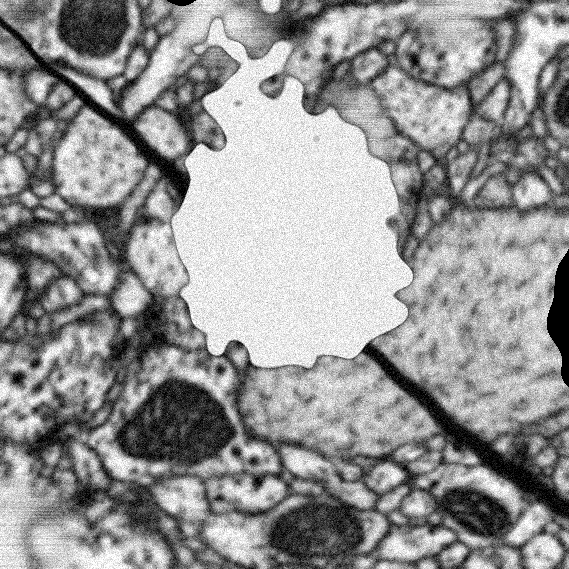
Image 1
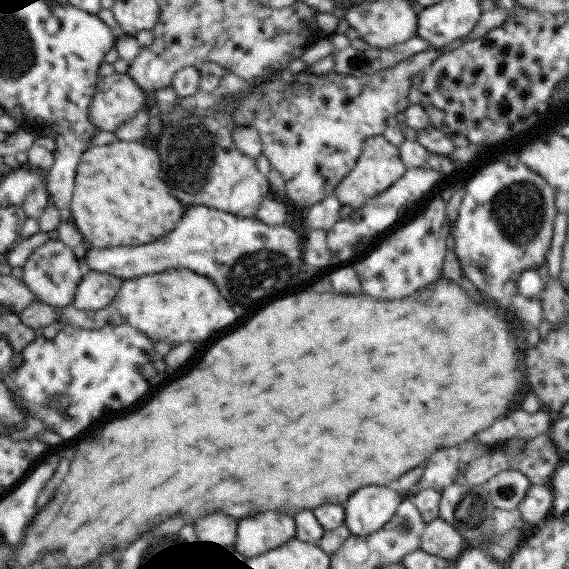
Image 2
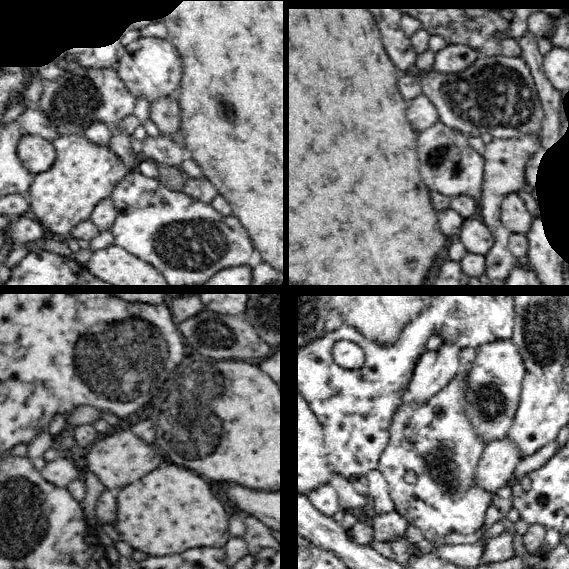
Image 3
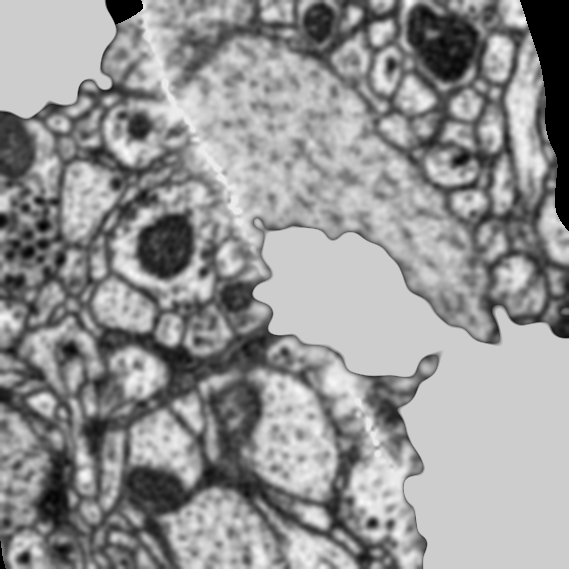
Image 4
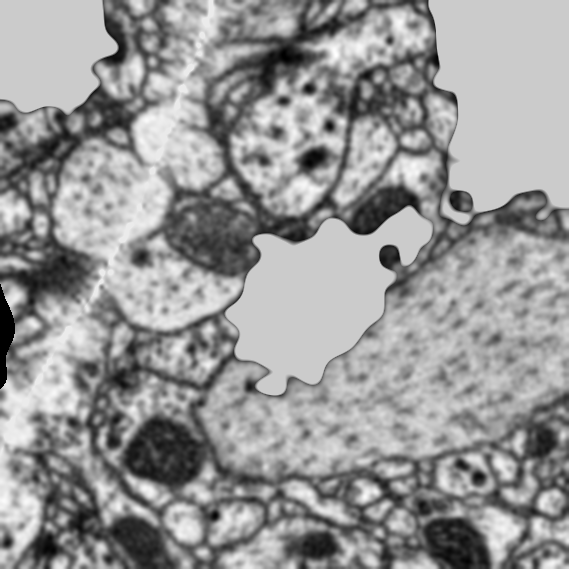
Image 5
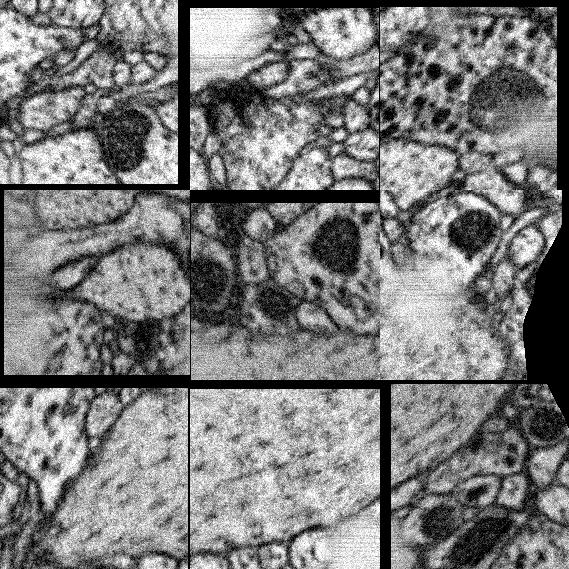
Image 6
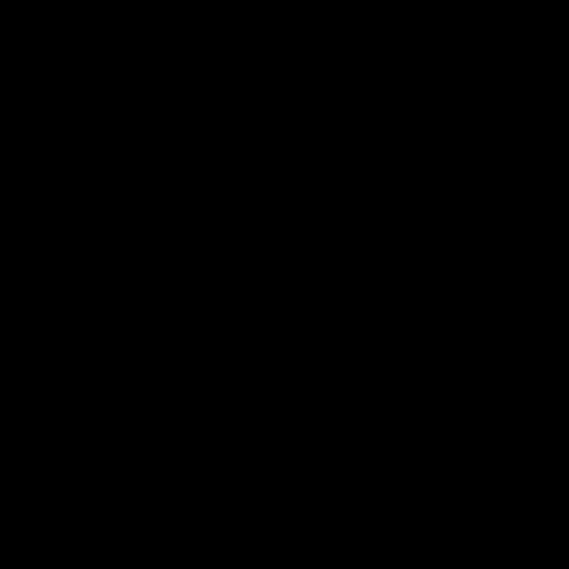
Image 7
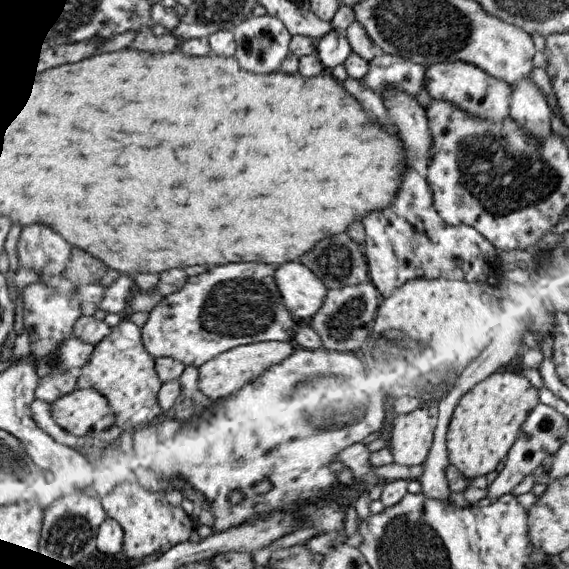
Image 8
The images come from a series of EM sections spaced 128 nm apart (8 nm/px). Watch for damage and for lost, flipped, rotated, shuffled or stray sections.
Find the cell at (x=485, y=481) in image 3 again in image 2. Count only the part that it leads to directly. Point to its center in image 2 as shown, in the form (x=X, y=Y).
(x=217, y=530)

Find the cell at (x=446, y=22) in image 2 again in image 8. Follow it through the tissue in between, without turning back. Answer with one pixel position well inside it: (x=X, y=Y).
(x=3, y=401)

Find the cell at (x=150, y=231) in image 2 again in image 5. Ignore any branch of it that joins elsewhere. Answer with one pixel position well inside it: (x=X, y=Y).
(x=102, y=196)

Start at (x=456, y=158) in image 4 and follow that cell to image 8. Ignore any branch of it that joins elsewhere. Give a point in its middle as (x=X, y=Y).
(x=335, y=46)

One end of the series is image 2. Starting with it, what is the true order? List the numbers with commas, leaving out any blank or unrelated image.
2, 6, 4, 5, 1, 8, 3

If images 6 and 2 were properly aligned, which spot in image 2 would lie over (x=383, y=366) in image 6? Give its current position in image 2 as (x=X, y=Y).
(x=409, y=344)

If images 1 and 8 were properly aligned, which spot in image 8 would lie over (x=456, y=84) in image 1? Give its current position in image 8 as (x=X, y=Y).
(x=84, y=383)

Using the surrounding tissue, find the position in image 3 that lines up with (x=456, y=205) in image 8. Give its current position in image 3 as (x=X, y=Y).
(x=399, y=418)

